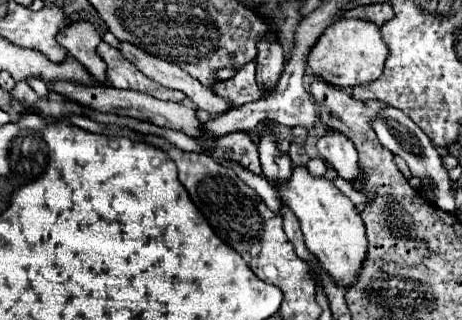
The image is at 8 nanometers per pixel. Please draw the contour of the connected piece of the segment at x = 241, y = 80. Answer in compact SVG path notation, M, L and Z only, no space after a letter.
M256 63L244 65L230 81L218 83L218 93L226 95L234 105L244 105L250 101L258 101L262 97L262 89L256 83Z

